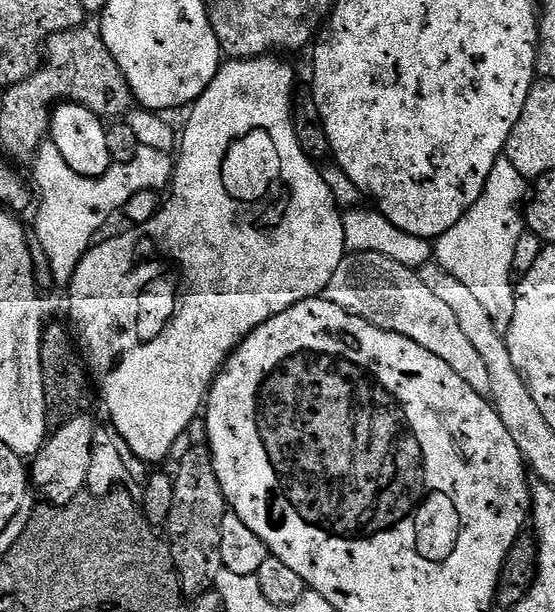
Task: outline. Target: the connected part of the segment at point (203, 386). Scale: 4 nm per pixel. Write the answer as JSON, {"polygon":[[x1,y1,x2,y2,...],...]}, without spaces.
{"polygon":[[277,55,256,59,229,59,211,79,207,91,188,110,185,134,179,137,179,152,175,157,173,180,167,196,157,213,147,223,126,228,122,237,113,237,94,244,79,263,75,275,70,279,69,317,77,328,75,341,79,352,98,390,105,389,105,409,109,412,111,425,123,435,131,451,143,462,161,461,177,445,177,440,189,429,193,420,198,420,206,404,225,360,234,353,247,335,251,335,263,323,275,315,295,307,309,297,319,297,331,283,331,275,347,256,343,239,342,210,335,203,327,183,323,183,321,169,299,147,299,139,293,126,293,69,288,60]]}

